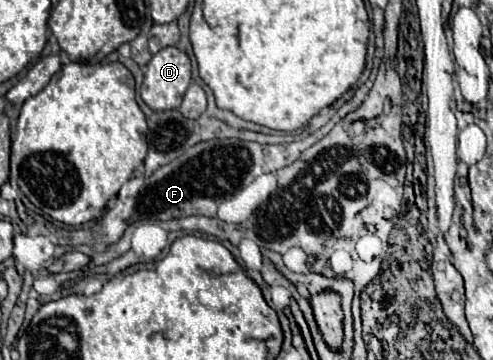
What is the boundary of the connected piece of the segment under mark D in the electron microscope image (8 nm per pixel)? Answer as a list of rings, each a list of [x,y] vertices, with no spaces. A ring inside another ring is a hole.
[[[165,47],[151,57],[145,81],[141,85],[141,99],[153,111],[177,109],[191,83],[191,61],[185,51]]]

